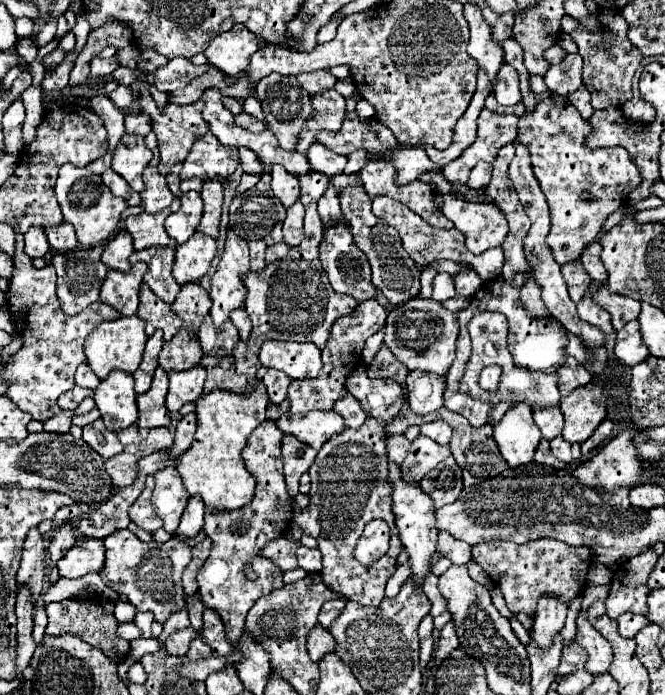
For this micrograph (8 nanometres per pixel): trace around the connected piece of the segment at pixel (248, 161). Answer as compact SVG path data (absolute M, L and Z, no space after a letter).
M247 147L239 149L239 161L241 161L241 169L245 173L259 173L259 175L265 173L265 167L257 159L257 155L251 149L247 149Z

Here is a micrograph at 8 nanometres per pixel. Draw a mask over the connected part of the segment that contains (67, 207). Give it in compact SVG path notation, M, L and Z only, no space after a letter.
M71 163L61 167L57 185L55 185L55 193L57 193L57 201L61 205L65 221L75 227L77 241L83 249L89 249L89 247L95 247L107 241L115 233L121 213L127 209L127 201L115 197L109 191L109 187L105 187L99 175L93 175L87 169L75 167Z

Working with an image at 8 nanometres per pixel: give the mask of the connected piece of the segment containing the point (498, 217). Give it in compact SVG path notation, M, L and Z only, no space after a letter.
M451 193L443 195L443 213L465 235L465 245L473 255L481 255L491 247L501 247L507 235L507 219L489 203L473 205Z

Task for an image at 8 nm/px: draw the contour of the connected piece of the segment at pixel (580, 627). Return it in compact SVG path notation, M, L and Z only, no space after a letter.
M579 613L579 617L577 617L577 637L575 637L575 641L587 651L585 671L593 673L593 675L607 673L611 659L613 659L613 649L601 637L601 633L587 621L587 613Z

